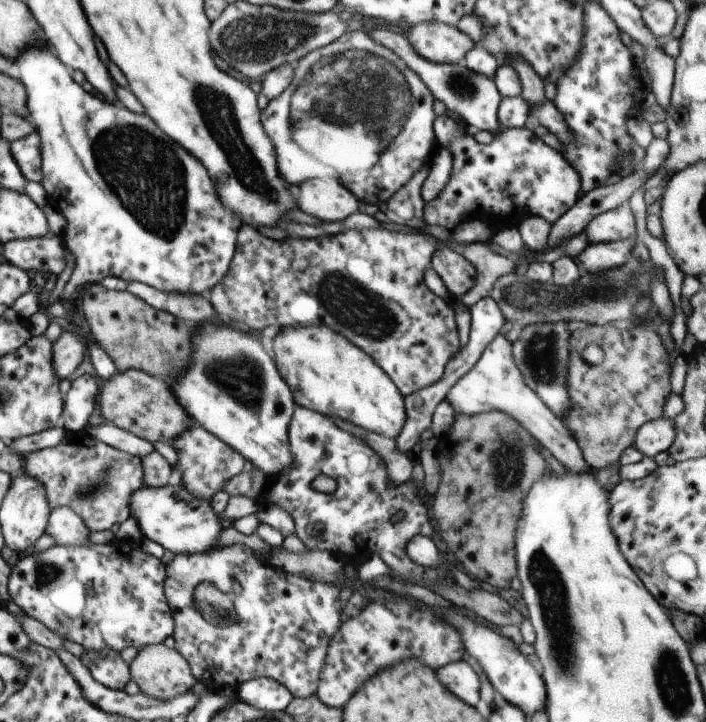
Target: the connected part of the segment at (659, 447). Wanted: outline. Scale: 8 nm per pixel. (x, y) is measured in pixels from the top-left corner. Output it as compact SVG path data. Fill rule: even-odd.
M660 417L643 424L636 433L633 446L645 457L666 452L675 439L674 421Z

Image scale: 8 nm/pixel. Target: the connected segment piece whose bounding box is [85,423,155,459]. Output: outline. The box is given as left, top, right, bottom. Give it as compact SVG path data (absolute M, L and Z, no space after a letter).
M102 423L97 426L88 424L85 431L96 442L104 442L110 448L115 448L132 456L138 456L140 459L148 456L150 452L155 450L151 442L138 438L131 432L123 428L118 428L118 426L112 423Z

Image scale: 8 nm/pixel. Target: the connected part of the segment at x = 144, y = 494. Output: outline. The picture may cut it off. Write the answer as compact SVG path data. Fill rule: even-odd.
M173 481L162 488L152 488L152 486L144 485L140 490L132 492L130 514L138 522L143 537L158 542L160 546L174 552L174 554L196 554L220 548L218 540L220 540L223 528L227 526L226 521L223 521L222 517L212 510L211 502L192 496L180 481Z

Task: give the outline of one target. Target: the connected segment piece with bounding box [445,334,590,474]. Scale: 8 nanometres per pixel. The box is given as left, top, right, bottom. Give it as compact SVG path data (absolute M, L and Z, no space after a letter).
M502 334L496 335L496 338L480 356L480 360L476 362L476 366L448 390L445 400L450 406L454 406L456 413L460 412L466 416L494 411L504 412L512 416L514 420L518 420L518 424L522 428L526 428L542 446L548 448L550 454L568 472L574 472L574 474L590 472L590 466L588 466L578 442L568 432L560 417L554 416L552 410L546 408L546 404L540 400L540 397L524 384L524 377L514 362L512 343Z

